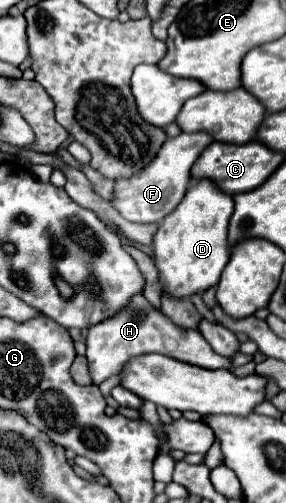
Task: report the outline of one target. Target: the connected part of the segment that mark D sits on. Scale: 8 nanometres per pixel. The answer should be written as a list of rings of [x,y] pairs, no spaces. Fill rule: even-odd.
[[[195,178],[181,200],[181,204],[165,220],[159,222],[159,230],[153,240],[155,266],[161,272],[163,292],[175,298],[185,298],[197,292],[213,288],[225,264],[229,262],[231,248],[227,240],[227,226],[233,214],[233,196],[221,192],[211,180]]]

